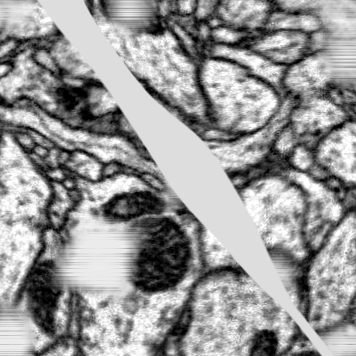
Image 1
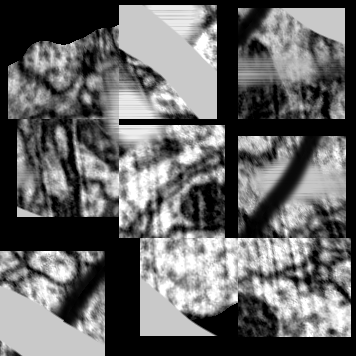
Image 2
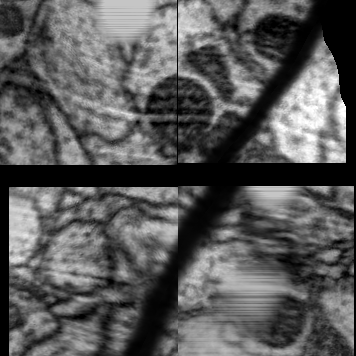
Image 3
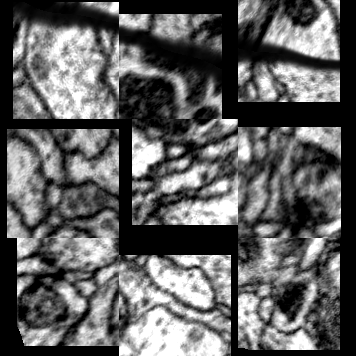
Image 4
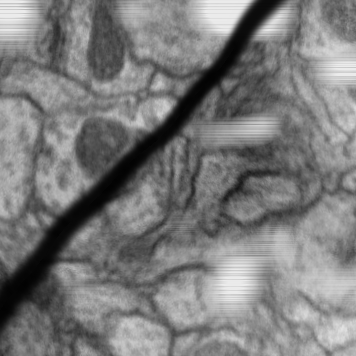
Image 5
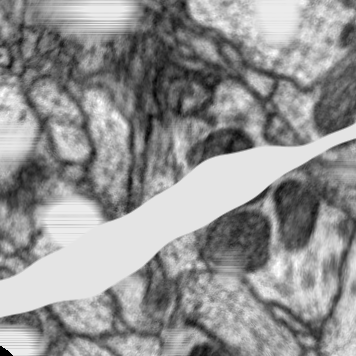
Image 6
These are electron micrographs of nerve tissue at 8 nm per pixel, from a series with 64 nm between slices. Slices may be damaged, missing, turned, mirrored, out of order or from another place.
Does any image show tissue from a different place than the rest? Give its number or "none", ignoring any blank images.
none

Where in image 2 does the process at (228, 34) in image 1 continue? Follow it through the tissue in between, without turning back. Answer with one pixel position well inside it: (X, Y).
(46, 300)

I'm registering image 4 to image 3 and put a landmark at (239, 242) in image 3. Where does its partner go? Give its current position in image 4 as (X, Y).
(285, 236)

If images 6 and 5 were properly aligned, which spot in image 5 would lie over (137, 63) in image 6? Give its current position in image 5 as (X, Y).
(209, 112)

